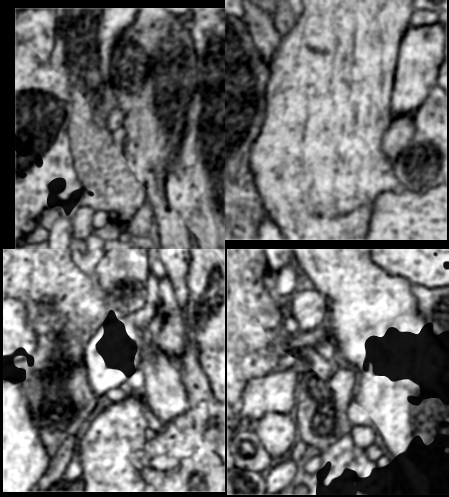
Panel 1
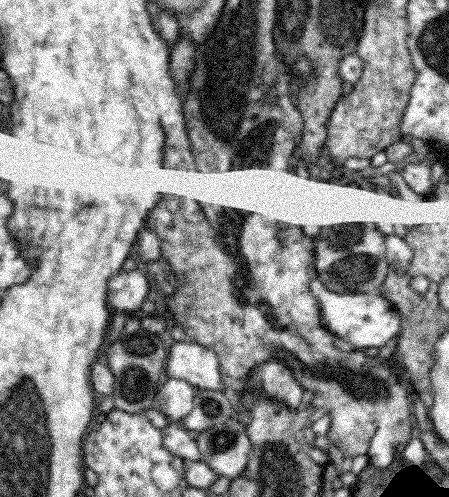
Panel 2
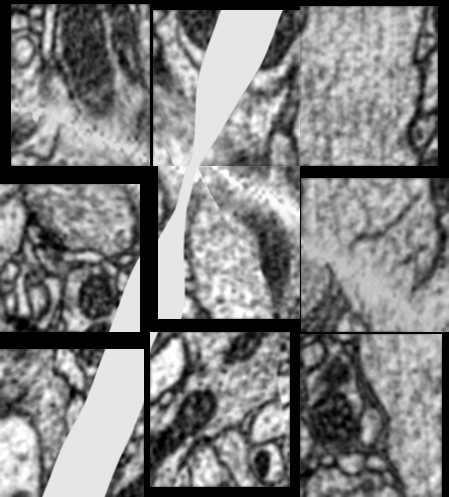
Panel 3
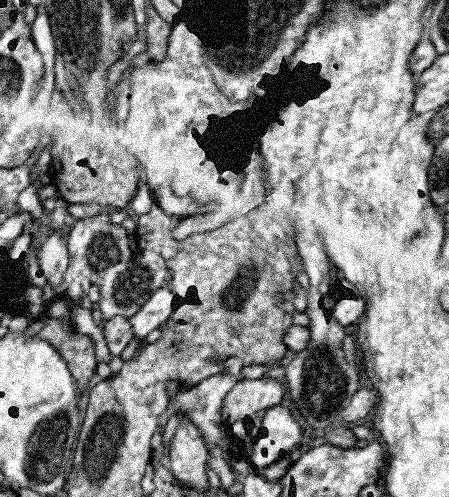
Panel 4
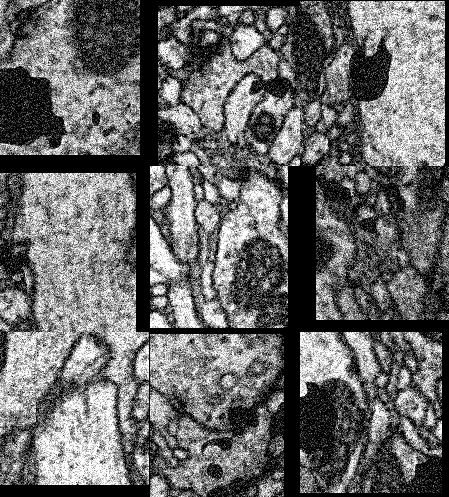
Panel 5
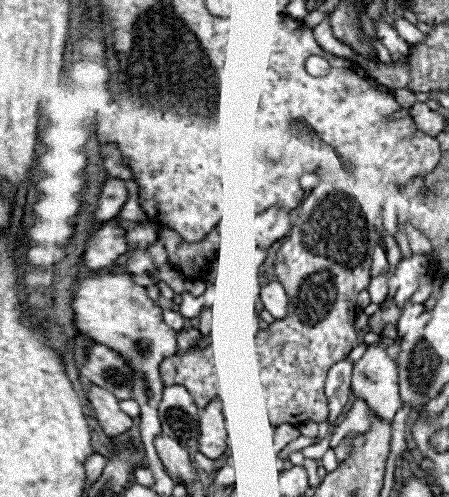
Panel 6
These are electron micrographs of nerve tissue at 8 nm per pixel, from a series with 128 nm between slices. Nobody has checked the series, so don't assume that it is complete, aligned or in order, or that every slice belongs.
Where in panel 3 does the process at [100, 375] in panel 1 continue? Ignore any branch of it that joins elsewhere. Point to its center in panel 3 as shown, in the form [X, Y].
[165, 372]

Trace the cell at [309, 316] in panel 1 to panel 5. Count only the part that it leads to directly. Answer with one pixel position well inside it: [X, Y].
[12, 306]

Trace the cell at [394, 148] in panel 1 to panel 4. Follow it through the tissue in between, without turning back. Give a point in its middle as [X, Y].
[444, 122]

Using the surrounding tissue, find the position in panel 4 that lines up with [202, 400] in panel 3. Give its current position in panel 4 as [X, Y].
[177, 354]

